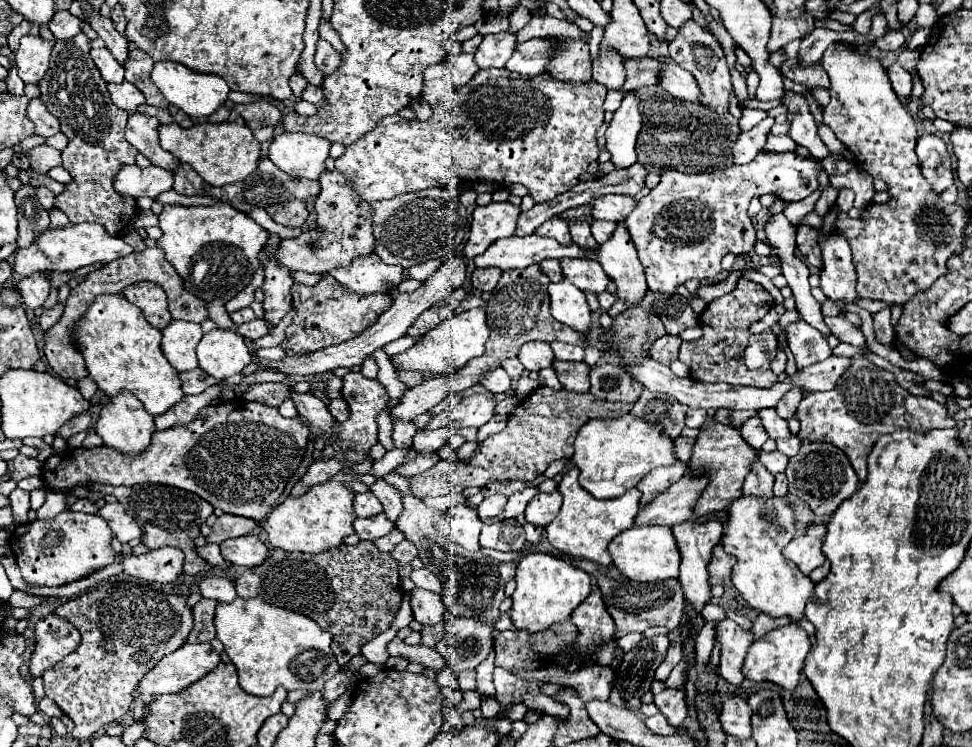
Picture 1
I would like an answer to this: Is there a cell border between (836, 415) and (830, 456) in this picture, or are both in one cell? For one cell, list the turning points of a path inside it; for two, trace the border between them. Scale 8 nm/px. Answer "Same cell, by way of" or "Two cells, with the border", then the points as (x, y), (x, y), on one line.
Two cells, with the border (801, 440), (826, 442), (844, 451), (861, 484)

